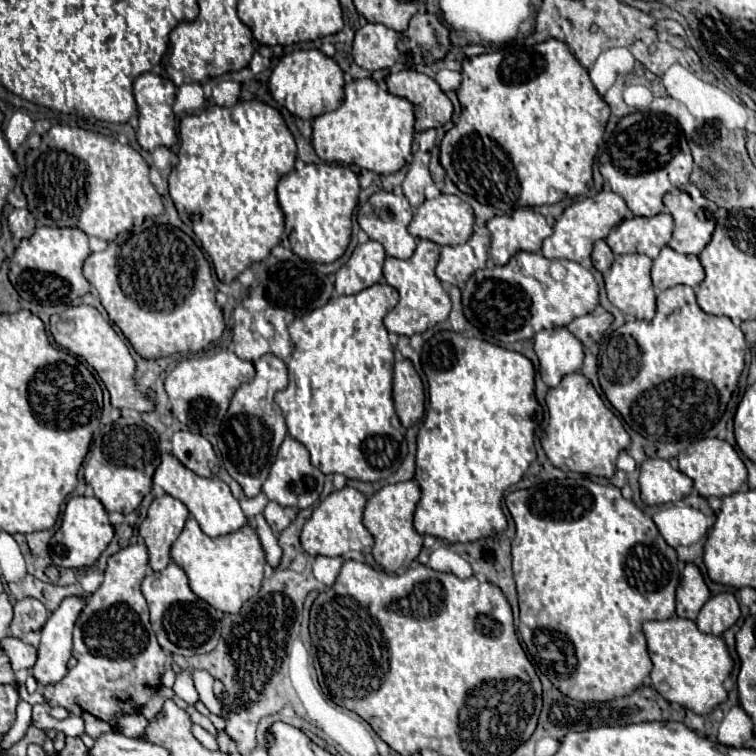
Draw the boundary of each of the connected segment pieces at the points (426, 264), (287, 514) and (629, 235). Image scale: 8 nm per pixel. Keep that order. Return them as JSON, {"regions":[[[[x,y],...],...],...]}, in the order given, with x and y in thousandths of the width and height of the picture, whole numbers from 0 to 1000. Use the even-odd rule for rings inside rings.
{"regions":[[[[556,316],[548,337],[537,345],[524,340],[511,340],[508,345],[508,369],[529,388],[526,403],[508,419],[508,430],[516,440],[545,446],[550,440],[561,440],[563,435],[574,433],[577,427],[587,425],[598,409],[593,388],[587,385],[582,369],[574,364],[574,353],[582,340],[582,327],[571,319]]],[[[356,663],[352,673],[349,673],[349,684],[352,684],[352,689],[357,692],[360,702],[370,705],[373,700],[378,700],[378,697],[384,694],[384,689],[392,684],[392,673],[370,671],[368,665]]],[[[873,282],[868,287],[836,287],[815,298],[802,313],[804,327],[815,337],[849,335],[868,343],[873,329],[889,313],[889,284]]]]}

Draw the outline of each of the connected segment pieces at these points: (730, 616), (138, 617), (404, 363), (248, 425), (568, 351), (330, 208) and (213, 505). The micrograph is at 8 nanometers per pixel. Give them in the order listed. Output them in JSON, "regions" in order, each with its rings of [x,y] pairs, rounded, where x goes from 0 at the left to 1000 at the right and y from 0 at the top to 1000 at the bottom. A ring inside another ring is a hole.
{"regions":[[[[952,784],[947,790],[939,790],[939,795],[926,806],[921,827],[929,837],[955,840],[976,821],[976,816],[979,803],[974,790],[968,784]]],[[[190,718],[172,721],[143,739],[138,769],[132,779],[119,787],[98,829],[95,866],[103,872],[101,882],[90,885],[74,906],[56,909],[63,935],[85,935],[93,946],[108,946],[116,975],[159,970],[159,948],[185,943],[214,909],[212,898],[220,885],[220,864],[198,829],[196,800],[185,782],[193,753],[196,729]]],[[[532,475],[521,483],[521,538],[534,565],[553,560],[561,549],[561,509],[542,475]]],[[[347,470],[336,478],[336,485],[339,499],[310,520],[288,575],[294,615],[299,618],[302,628],[317,639],[325,660],[336,660],[347,652],[347,642],[354,634],[360,610],[365,610],[368,594],[381,575],[370,538],[362,533],[362,520],[381,509],[378,483],[365,470]]],[[[749,433],[714,438],[706,446],[706,464],[714,475],[714,499],[725,512],[735,512],[746,496],[767,491],[772,478],[770,454]]],[[[423,216],[402,218],[378,229],[368,242],[368,266],[376,279],[377,311],[397,343],[439,348],[455,337],[466,306],[466,282],[474,269],[474,234],[458,218]]],[[[217,602],[212,618],[206,620],[202,628],[202,640],[216,648],[216,651],[228,655],[230,660],[241,663],[251,681],[262,689],[265,700],[275,708],[275,710],[291,710],[291,708],[302,708],[310,702],[317,702],[320,697],[331,694],[331,687],[325,684],[325,679],[320,676],[315,660],[307,655],[304,644],[291,636],[291,634],[272,634],[265,631],[259,626],[254,626],[251,620],[246,620],[235,607],[230,607],[228,602]]]]}

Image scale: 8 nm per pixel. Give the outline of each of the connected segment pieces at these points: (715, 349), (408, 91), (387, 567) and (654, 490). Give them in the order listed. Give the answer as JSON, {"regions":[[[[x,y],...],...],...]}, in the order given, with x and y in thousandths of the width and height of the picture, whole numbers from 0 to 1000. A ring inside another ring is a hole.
{"regions":[[[[894,377],[873,385],[868,398],[868,417],[860,427],[844,422],[831,425],[807,443],[791,485],[794,509],[810,538],[817,541],[825,557],[854,581],[878,586],[926,583],[950,560],[976,509],[987,470],[984,440],[963,419],[931,414],[913,380]]],[[[532,91],[526,97],[516,97],[511,102],[511,112],[513,112],[513,120],[519,126],[534,128],[545,139],[553,139],[553,142],[569,147],[579,163],[595,160],[598,136],[585,123],[582,112],[571,102],[566,102],[556,94]]],[[[542,634],[534,639],[519,639],[519,642],[505,644],[484,665],[481,697],[495,710],[492,737],[513,758],[524,758],[537,745],[545,745],[558,726],[558,708],[553,708],[550,700],[545,697],[545,684],[548,684],[548,673],[550,673],[553,660],[556,660],[556,644],[550,636]]],[[[854,607],[847,615],[847,655],[854,668],[878,668],[905,660],[915,649],[915,634],[878,607]]]]}

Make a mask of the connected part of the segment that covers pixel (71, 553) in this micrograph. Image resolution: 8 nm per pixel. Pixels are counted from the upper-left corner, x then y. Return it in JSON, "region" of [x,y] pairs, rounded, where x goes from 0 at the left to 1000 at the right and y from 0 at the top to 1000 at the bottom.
{"region":[[[95,657],[87,665],[85,681],[82,681],[82,694],[66,713],[63,729],[66,729],[66,737],[74,750],[111,753],[111,750],[122,750],[130,742],[132,731],[143,724],[148,710],[151,710],[151,702],[143,689],[138,668],[127,657]]]}

